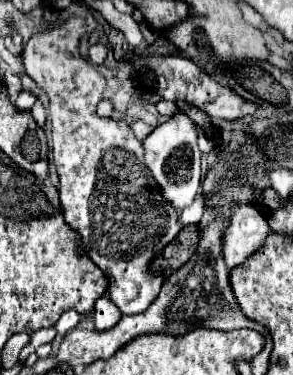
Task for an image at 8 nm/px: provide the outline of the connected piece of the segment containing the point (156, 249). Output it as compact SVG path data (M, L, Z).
M68 17L58 27L36 33L28 39L22 51L22 63L26 75L46 91L50 105L51 148L56 165L56 173L60 179L60 201L64 219L80 233L80 243L86 255L104 271L110 281L110 299L120 307L124 315L142 313L160 293L164 275L152 273L152 261L156 253L160 253L178 233L180 211L170 207L168 201L158 191L158 183L154 181L150 169L144 165L144 147L142 141L134 137L132 127L126 121L116 121L112 117L100 117L96 113L96 105L102 101L102 93L106 87L106 77L90 63L86 57L80 57L78 43L86 35L86 23L82 17Z

